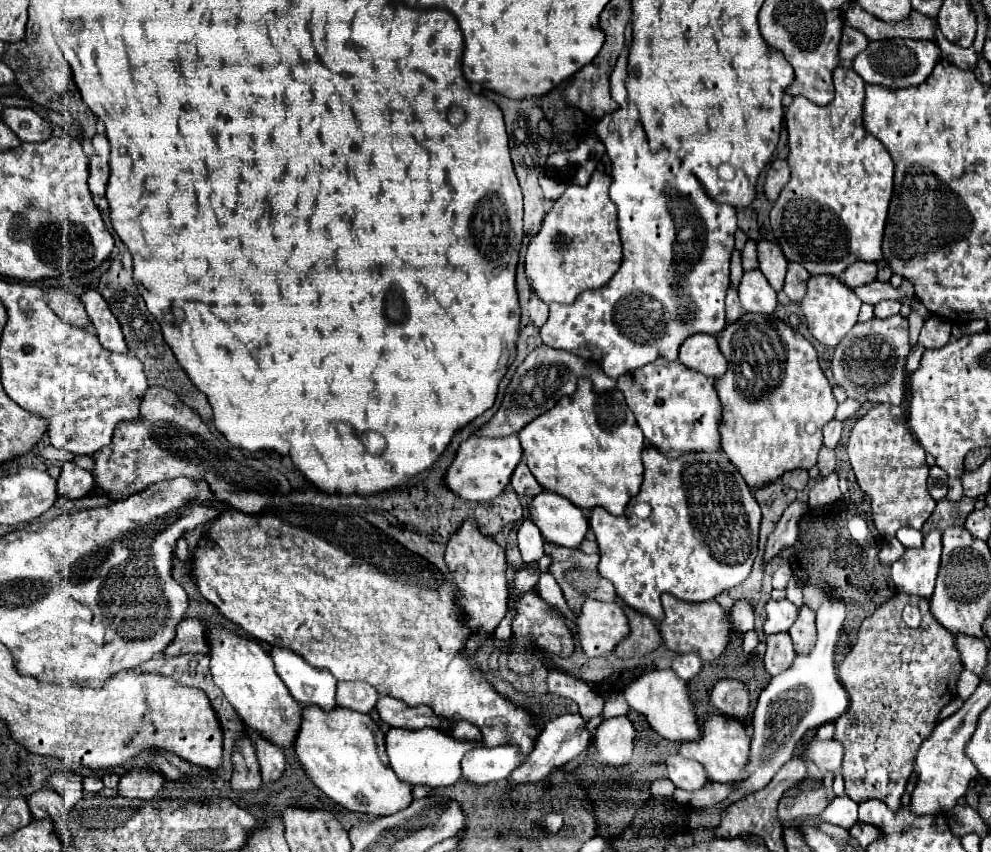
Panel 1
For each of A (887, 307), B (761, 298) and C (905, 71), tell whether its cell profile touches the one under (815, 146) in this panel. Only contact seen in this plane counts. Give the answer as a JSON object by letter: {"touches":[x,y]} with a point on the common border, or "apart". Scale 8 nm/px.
{"A":"apart","B":"apart","C":{"touches":[858,74]}}

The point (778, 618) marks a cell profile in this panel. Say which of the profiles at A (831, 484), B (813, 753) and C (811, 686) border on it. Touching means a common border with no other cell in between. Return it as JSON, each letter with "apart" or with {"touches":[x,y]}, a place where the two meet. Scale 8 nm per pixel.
{"A":"apart","B":"apart","C":"apart"}

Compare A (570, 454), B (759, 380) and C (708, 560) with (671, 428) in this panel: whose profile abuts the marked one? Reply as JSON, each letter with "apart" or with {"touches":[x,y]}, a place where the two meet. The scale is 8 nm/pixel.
{"A":{"touches":[632,413]},"B":{"touches":[720,414]},"C":{"touches":[680,454]}}

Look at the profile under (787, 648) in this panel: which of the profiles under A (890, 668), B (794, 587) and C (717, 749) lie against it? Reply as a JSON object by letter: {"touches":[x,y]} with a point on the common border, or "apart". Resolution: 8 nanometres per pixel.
{"A":"apart","B":"apart","C":"apart"}

